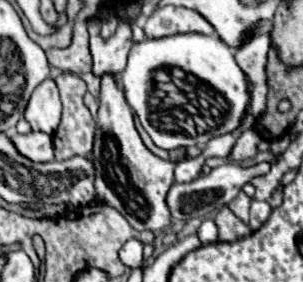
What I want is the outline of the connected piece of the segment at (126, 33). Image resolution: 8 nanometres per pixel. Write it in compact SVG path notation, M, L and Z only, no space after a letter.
M123 20L115 32L115 36L103 40L99 34L97 22L89 22L89 48L93 58L91 72L97 78L103 78L107 74L119 78L119 74L127 66L127 54L133 46L131 40L131 24Z

